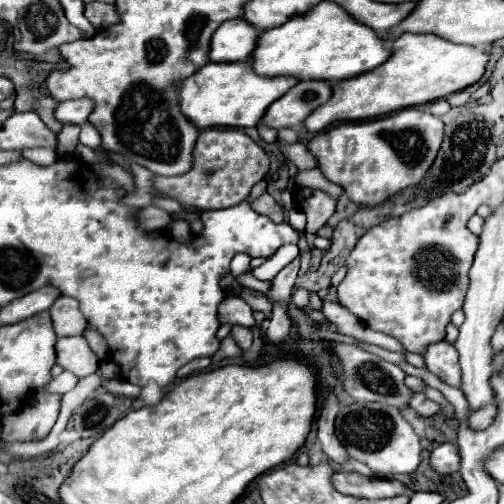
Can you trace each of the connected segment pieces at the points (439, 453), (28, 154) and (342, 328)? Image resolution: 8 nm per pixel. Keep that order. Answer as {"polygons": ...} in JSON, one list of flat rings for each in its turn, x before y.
{"polygons":[[[446,442,446,444,436,446,432,450,432,454,430,454,430,466,438,474,458,472,460,458,458,458,458,452,456,452,456,446,452,442]],[[24,148,24,150,20,150,20,154,22,154,22,158,36,162,36,164,44,164,44,166,56,162,56,152,48,150,48,148]],[[324,300,322,302,322,314,326,316,328,322,332,322,340,334,348,334,348,336,354,336,362,342,368,342,368,344,376,344,384,350,392,350,392,352,398,352,398,354,406,354,404,346,392,338,392,336,386,336,386,334,380,334,380,332,374,332,370,330,364,322,360,322,354,314,350,314,342,304,338,302,328,302]]]}

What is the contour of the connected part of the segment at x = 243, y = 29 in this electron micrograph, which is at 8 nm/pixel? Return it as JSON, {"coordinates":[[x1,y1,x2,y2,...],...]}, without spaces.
{"coordinates":[[236,18,224,22,212,36,208,60,210,62,242,62,250,56,256,44,258,30,246,20]]}

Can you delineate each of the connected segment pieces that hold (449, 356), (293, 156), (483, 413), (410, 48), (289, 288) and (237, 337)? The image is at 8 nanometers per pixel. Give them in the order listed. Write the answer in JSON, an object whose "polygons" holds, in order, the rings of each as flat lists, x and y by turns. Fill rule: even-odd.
{"polygons":[[[442,340,432,344,426,354,424,354,426,366,432,374,436,374,440,380,444,380,446,384,460,388,462,384,462,372,460,372,460,364,458,364,458,350]],[[296,142,290,146,280,146,282,152,286,152,286,156,298,166,298,170,310,170,310,168,318,168,318,160,316,156,306,148,306,144]],[[490,402,490,404,486,404,486,406,478,408,478,410,470,410,468,426,472,430,484,430,484,428,488,428,492,424,494,416,496,416,496,406]],[[402,34,390,44,390,58,384,64,356,78,334,82,332,98,304,120,304,128,318,134,334,122,370,120,408,106,434,102,480,80,488,58,490,56,480,48,454,44,434,34]],[[296,256,294,262,290,262,288,266,284,266,276,274,276,278,272,280,272,290,268,294,270,300,286,300,286,302,290,302,292,292,294,292,294,280,296,280,298,268,300,268,300,256]],[[234,326,230,336,234,338,234,342,242,348,242,350,248,350,252,346,252,332,250,328,244,328,244,326]]]}

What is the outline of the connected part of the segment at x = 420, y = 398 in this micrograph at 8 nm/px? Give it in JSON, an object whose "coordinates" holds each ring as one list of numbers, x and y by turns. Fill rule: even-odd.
{"coordinates":[[414,394,412,398,412,408,420,414,420,416,434,416,438,412,442,412,442,406,438,402,428,400,424,394]]}

